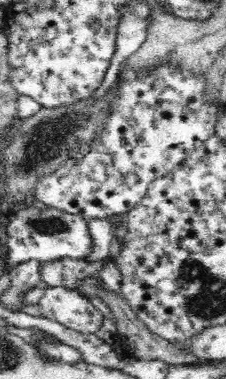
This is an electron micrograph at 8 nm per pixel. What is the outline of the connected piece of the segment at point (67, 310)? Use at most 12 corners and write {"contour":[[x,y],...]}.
{"contour":[[45,288],[41,316],[95,333],[103,315],[73,289]]}

